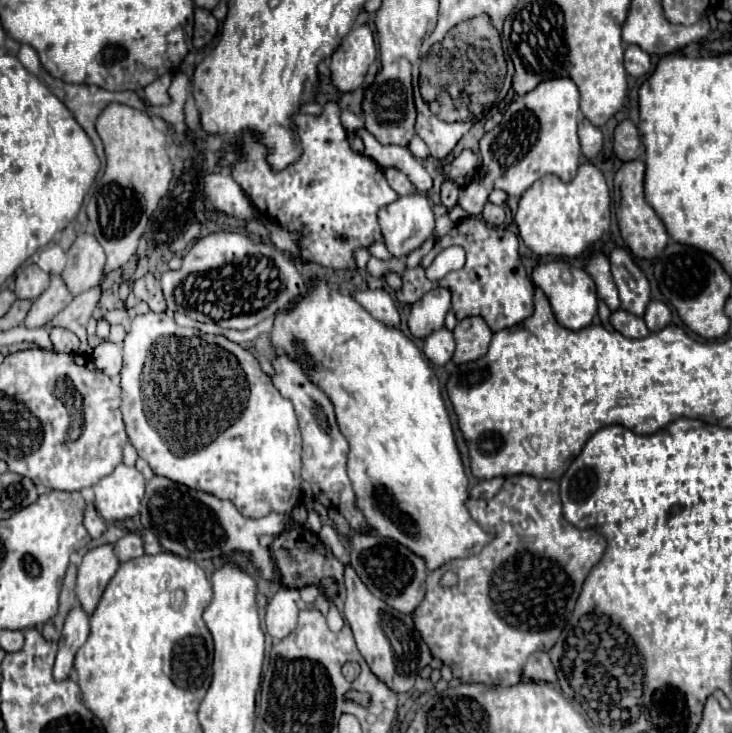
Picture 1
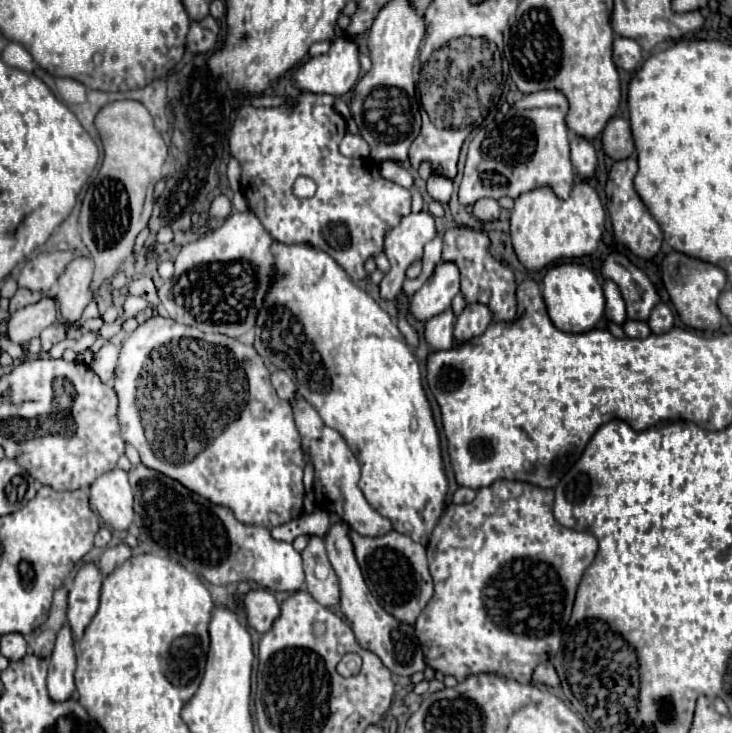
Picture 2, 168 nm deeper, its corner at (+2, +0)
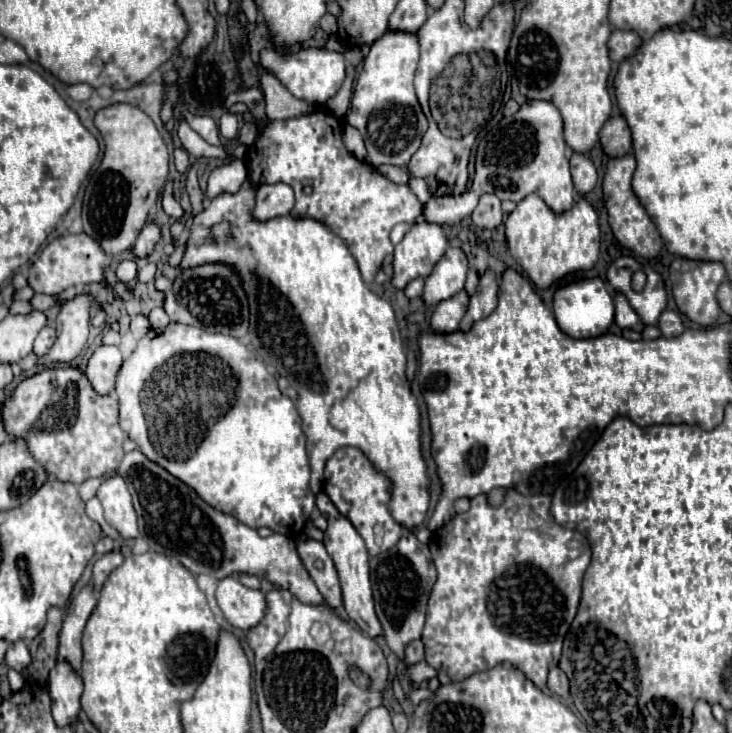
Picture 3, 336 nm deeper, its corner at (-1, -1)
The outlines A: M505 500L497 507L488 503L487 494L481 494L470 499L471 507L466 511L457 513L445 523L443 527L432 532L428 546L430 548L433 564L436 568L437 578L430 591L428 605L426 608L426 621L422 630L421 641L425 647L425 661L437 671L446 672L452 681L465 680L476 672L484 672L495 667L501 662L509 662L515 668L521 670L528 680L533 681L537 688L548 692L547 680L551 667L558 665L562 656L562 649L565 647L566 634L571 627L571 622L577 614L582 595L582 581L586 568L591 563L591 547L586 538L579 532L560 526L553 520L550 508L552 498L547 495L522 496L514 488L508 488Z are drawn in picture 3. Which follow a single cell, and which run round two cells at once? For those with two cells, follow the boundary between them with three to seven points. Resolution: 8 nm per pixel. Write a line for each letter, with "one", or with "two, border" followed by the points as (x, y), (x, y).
A: one

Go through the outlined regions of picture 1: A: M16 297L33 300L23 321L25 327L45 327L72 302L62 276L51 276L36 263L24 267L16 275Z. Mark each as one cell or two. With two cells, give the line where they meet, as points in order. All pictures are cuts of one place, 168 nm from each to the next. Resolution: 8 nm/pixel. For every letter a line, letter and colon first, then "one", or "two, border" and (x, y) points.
A: two, border (51, 276), (45, 289), (33, 300)

